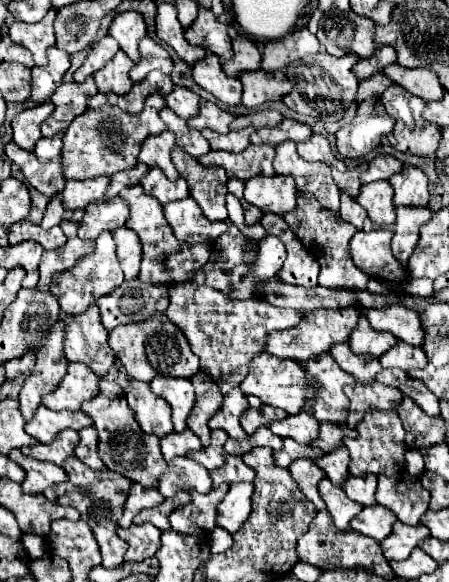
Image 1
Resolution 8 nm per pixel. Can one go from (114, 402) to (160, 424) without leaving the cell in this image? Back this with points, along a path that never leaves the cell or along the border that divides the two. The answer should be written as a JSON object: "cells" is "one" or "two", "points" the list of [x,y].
{"cells":"two","points":[[104,377],[121,384],[125,399],[128,401],[128,406],[134,411],[140,428],[146,434],[153,434],[160,439]]}

